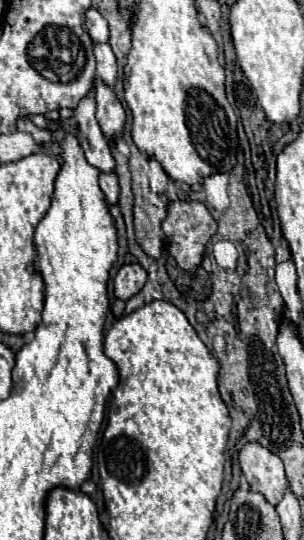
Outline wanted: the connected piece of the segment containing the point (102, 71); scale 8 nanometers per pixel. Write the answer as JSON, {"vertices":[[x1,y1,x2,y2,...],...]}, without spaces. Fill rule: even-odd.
{"vertices":[[96,43,94,45,94,55,96,55,96,79,106,83,110,89,114,87,116,81,116,59,108,43]]}

